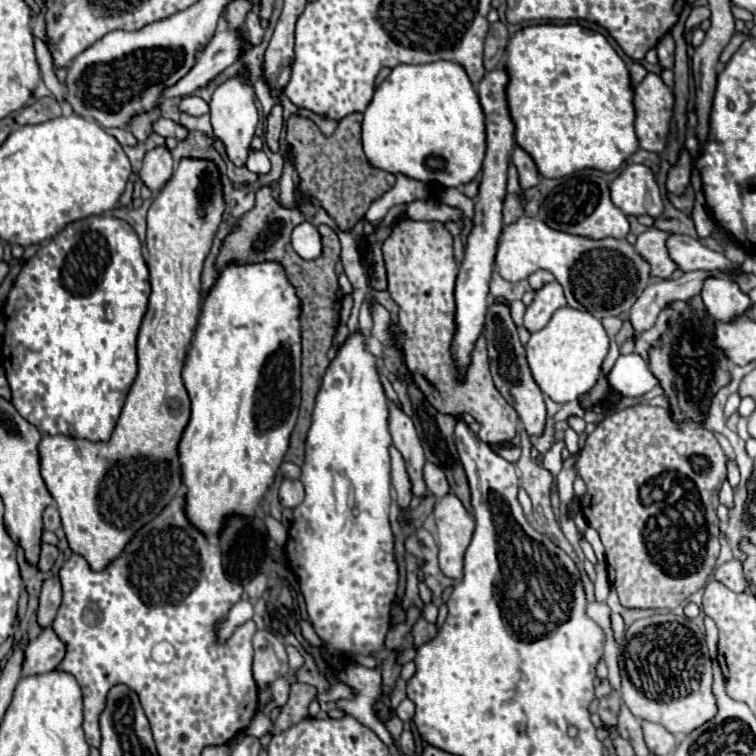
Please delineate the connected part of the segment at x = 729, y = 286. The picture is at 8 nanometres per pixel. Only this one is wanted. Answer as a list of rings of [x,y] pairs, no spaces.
[[[706,279],[700,295],[708,313],[720,323],[734,323],[738,315],[744,315],[752,307],[750,297],[740,291],[738,283],[728,279]]]

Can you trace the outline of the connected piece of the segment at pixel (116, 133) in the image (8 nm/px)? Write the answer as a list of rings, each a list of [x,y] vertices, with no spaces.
[[[106,129],[106,131],[108,131],[112,137],[116,137],[120,145],[128,145],[128,147],[136,147],[136,145],[138,145],[136,137],[134,137],[128,129]]]

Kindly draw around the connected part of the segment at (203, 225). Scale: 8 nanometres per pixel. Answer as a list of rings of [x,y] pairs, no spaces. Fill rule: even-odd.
[[[182,159],[178,169],[166,187],[156,195],[148,211],[148,269],[152,295],[148,303],[148,313],[142,321],[138,333],[138,375],[128,391],[126,403],[122,407],[116,429],[106,443],[94,443],[86,439],[72,439],[64,435],[46,435],[40,441],[42,457],[42,477],[50,495],[54,497],[62,527],[72,553],[82,555],[92,571],[102,571],[114,555],[122,553],[122,547],[130,543],[134,531],[140,531],[150,519],[160,515],[160,511],[172,501],[180,491],[180,463],[178,463],[178,441],[190,417],[190,399],[182,383],[182,367],[194,337],[200,315],[200,273],[204,257],[210,251],[214,233],[222,221],[224,201],[220,173],[212,161],[192,161]]]

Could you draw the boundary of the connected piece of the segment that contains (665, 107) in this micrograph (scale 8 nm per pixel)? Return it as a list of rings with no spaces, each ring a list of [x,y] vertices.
[[[648,73],[634,89],[636,137],[642,149],[660,153],[666,147],[668,121],[674,109],[674,95],[662,83],[660,75]]]

